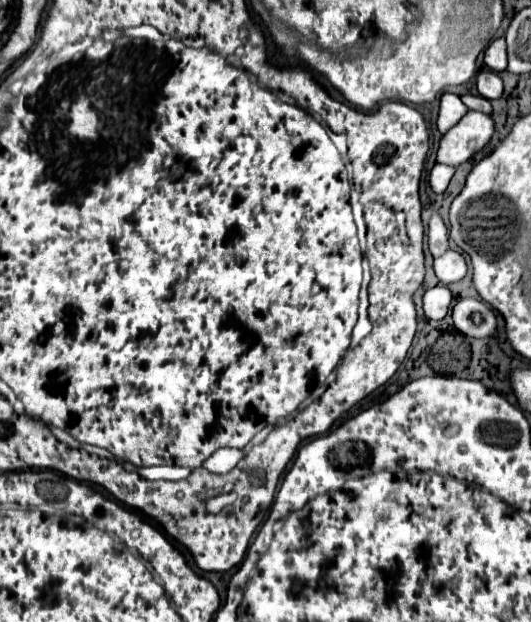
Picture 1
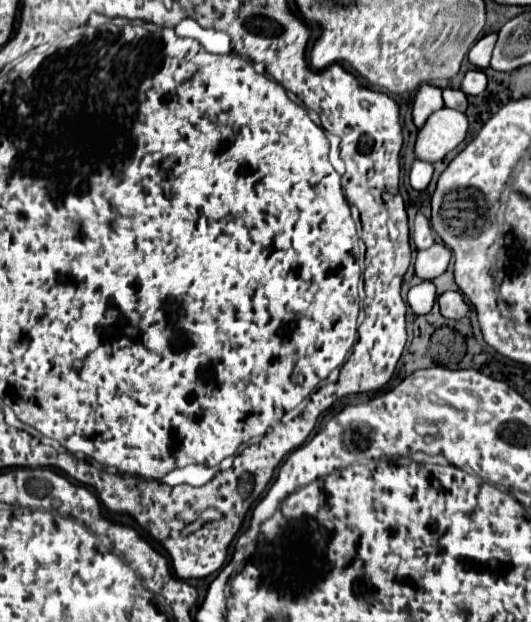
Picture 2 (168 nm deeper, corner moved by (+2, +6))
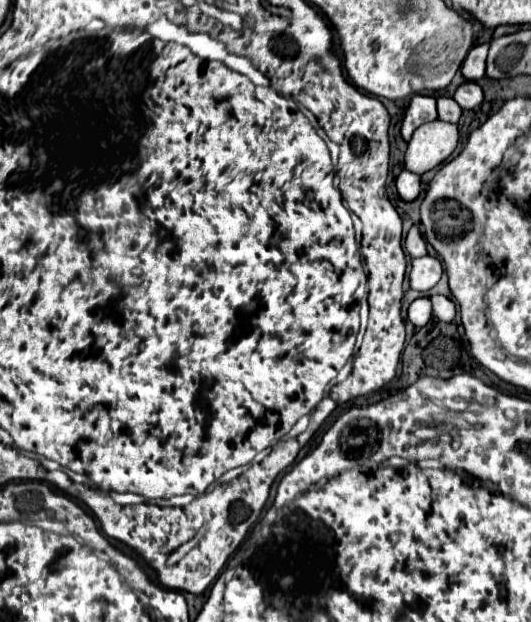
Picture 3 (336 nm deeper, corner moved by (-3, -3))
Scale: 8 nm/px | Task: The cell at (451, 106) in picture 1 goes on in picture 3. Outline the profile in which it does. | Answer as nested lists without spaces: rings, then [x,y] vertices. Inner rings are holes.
[[[421,94],[413,96],[403,118],[403,126],[401,126],[403,140],[409,142],[409,138],[421,124],[435,118],[437,118],[437,100],[433,96],[421,96]]]

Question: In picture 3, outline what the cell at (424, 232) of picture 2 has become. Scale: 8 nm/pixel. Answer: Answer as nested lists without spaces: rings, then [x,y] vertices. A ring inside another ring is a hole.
[[[413,226],[405,238],[405,250],[411,254],[411,258],[417,256],[425,256],[427,254],[427,244],[423,240],[423,234],[419,230],[419,226]]]

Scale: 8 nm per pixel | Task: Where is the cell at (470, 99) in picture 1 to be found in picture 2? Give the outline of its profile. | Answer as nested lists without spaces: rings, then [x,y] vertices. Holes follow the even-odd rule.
[[[442,89],[442,99],[444,99],[444,107],[456,109],[456,111],[466,111],[468,107],[466,95],[456,89]]]

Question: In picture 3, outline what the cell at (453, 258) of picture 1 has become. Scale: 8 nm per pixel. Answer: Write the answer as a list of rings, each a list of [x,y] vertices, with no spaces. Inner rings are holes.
[[[423,256],[411,262],[411,288],[419,292],[431,290],[443,276],[443,264],[437,256]]]

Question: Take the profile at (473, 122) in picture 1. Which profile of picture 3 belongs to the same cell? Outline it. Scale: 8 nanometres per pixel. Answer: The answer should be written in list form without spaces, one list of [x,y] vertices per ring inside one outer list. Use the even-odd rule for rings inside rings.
[[[433,120],[421,124],[409,140],[405,152],[405,168],[415,174],[425,174],[445,162],[459,144],[457,124]]]

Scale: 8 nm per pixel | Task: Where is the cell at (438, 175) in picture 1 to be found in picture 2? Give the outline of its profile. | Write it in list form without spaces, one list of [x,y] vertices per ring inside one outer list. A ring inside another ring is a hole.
[[[414,161],[412,167],[410,167],[410,175],[408,175],[408,177],[410,177],[410,185],[412,185],[412,189],[416,189],[416,191],[424,191],[424,189],[428,187],[430,179],[432,179],[432,173],[434,173],[434,169],[432,169],[430,163]]]

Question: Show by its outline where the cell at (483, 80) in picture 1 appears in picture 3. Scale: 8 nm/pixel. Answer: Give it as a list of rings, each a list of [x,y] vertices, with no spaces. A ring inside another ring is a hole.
[[[465,82],[465,84],[461,84],[457,88],[453,98],[457,100],[457,104],[461,108],[471,110],[471,108],[475,108],[475,106],[479,106],[483,102],[483,88],[477,82]]]

